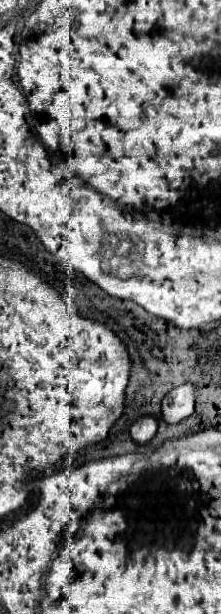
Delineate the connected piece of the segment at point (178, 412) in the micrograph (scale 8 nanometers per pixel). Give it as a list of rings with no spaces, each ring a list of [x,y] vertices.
[[[184,383],[174,387],[162,401],[162,419],[166,423],[180,423],[182,419],[194,413],[196,387],[192,383]]]

